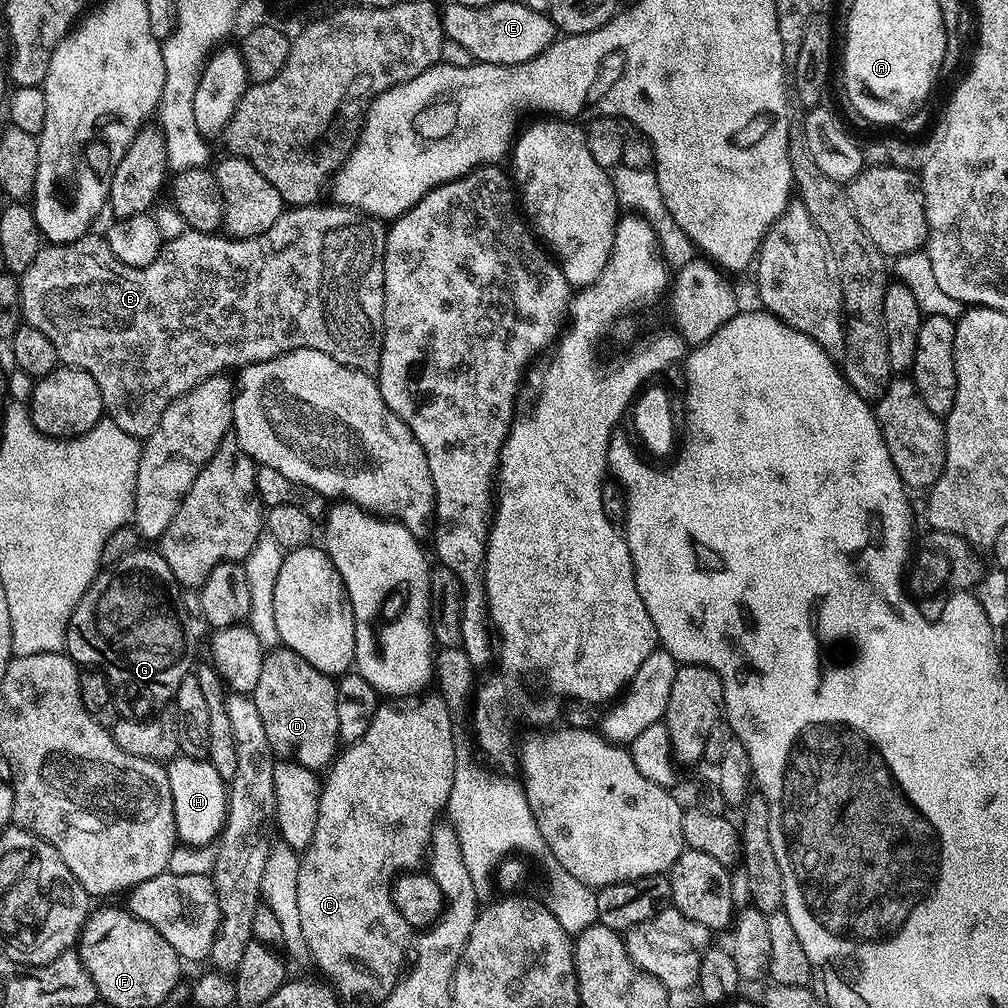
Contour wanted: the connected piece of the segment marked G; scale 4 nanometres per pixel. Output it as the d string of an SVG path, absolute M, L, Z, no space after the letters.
M159 551L131 552L122 562L96 573L92 585L82 594L66 630L64 647L80 666L91 666L104 673L112 686L113 705L123 719L143 720L163 709L175 697L182 678L193 671L192 644L180 617L182 587L166 566Z

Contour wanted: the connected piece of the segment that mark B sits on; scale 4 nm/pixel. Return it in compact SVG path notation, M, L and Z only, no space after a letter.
M292 206L289 207L266 230L266 234L258 234L249 240L229 238L224 234L210 232L184 231L181 236L167 241L164 248L145 268L126 266L114 258L107 239L103 235L89 234L69 244L48 244L41 247L38 258L30 262L30 266L19 277L20 311L23 323L34 326L54 342L54 350L58 350L60 364L70 368L81 368L94 382L98 382L98 390L102 394L102 402L107 419L118 426L118 430L126 430L126 434L137 438L147 438L154 434L158 422L162 422L162 414L166 414L166 406L170 406L179 396L185 396L211 376L227 373L227 368L239 370L245 364L257 364L263 360L273 360L284 352L293 352L299 348L322 350L322 354L330 354L334 362L347 368L357 368L360 372L379 373L380 351L384 345L384 251L388 228L385 221L368 216L357 208L331 206Z

